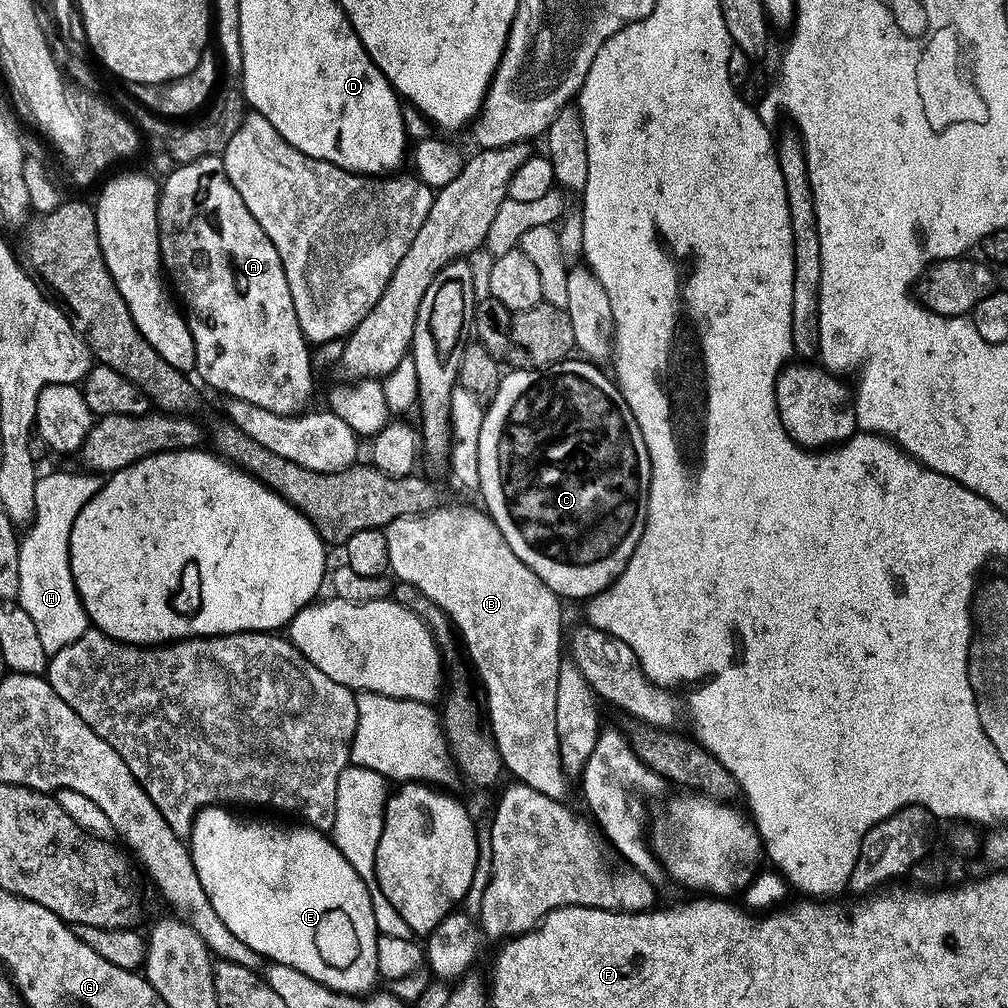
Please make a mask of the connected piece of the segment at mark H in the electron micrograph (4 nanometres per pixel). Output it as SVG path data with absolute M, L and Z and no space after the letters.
M52 472L39 475L35 484L35 514L27 529L28 534L21 537L19 550L19 594L17 603L26 610L26 614L33 619L37 627L38 638L41 639L42 648L51 656L76 641L90 626L88 614L77 594L77 586L73 580L69 564L69 538L73 528L74 519L86 504L101 489L103 479L92 472Z

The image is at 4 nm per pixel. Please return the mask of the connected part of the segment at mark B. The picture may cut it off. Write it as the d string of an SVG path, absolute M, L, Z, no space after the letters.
M441 506L431 512L424 513L423 516L403 516L397 520L391 520L383 529L388 547L388 566L391 575L396 575L397 581L412 584L426 598L430 598L448 615L449 621L454 625L455 631L464 639L464 644L468 647L468 656L472 659L472 664L476 667L476 672L480 675L480 680L484 683L484 692L488 695L488 708L486 704L486 720L490 725L492 737L496 739L500 763L505 769L513 772L515 779L519 783L530 786L542 794L546 794L552 800L563 801L564 795L568 792L570 777L564 772L562 758L559 756L558 733L555 729L555 703L558 695L558 672L562 659L560 653L560 604L556 593L543 584L510 550L510 546L504 541L504 536L498 530L498 526L492 521L487 511L479 510L475 512L472 508L447 508Z

